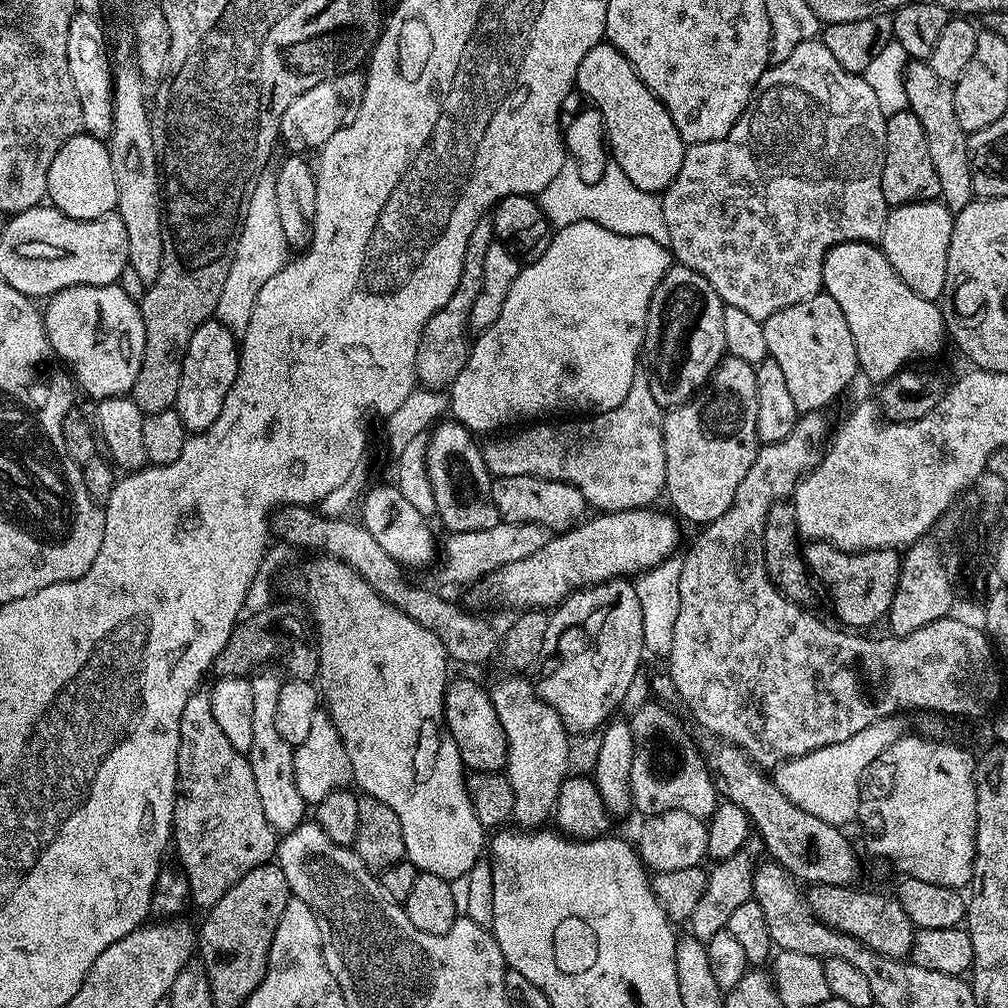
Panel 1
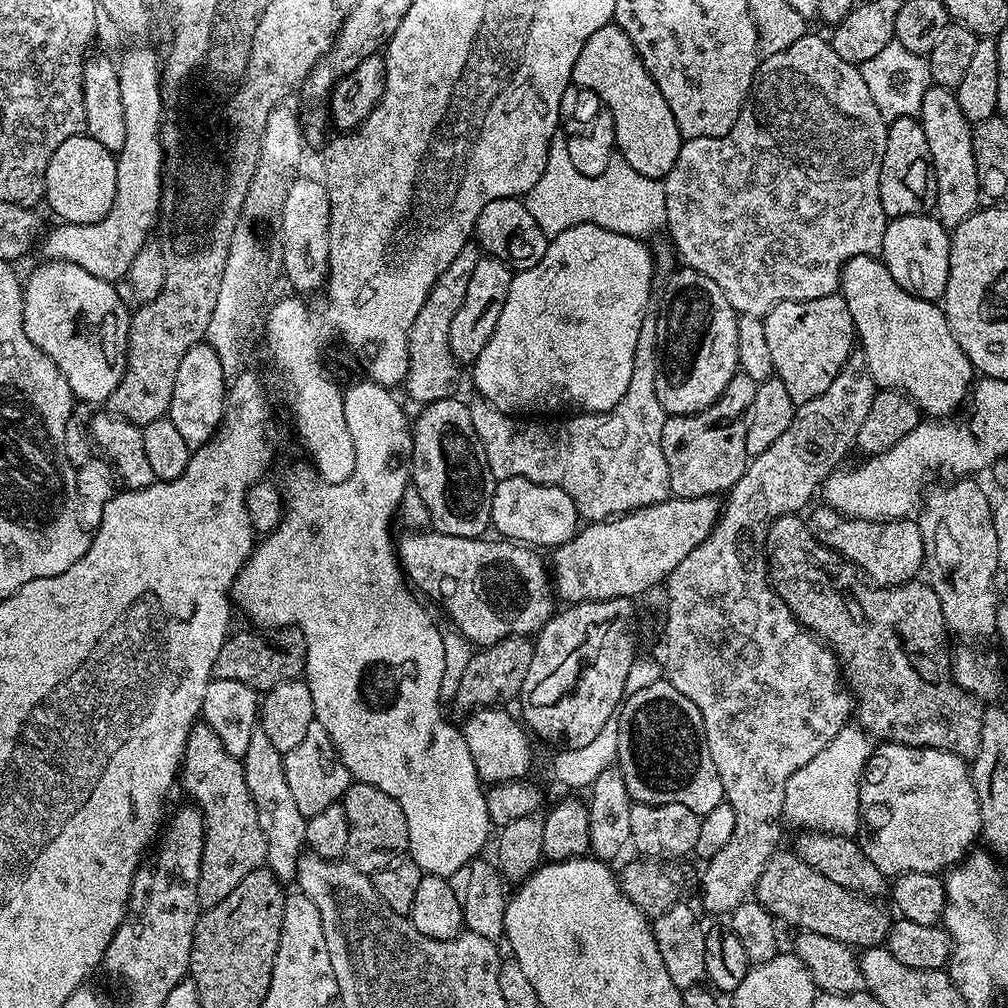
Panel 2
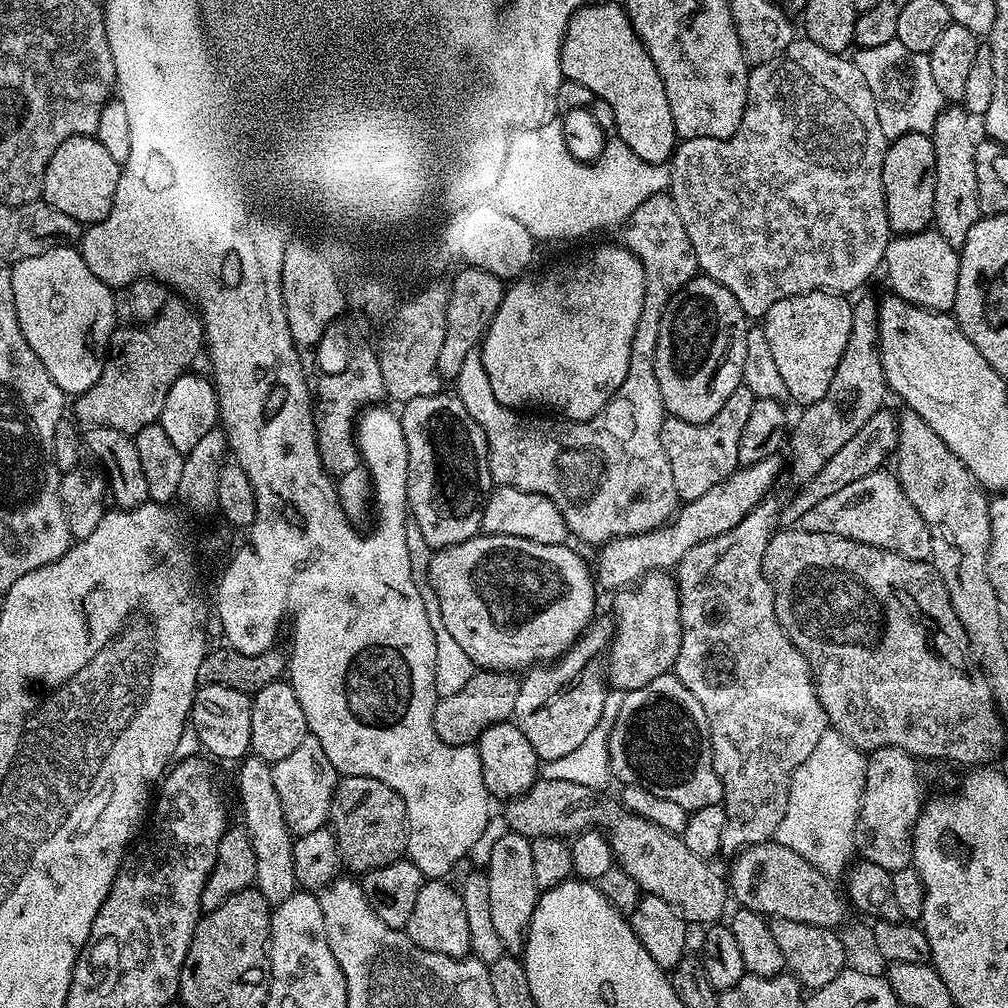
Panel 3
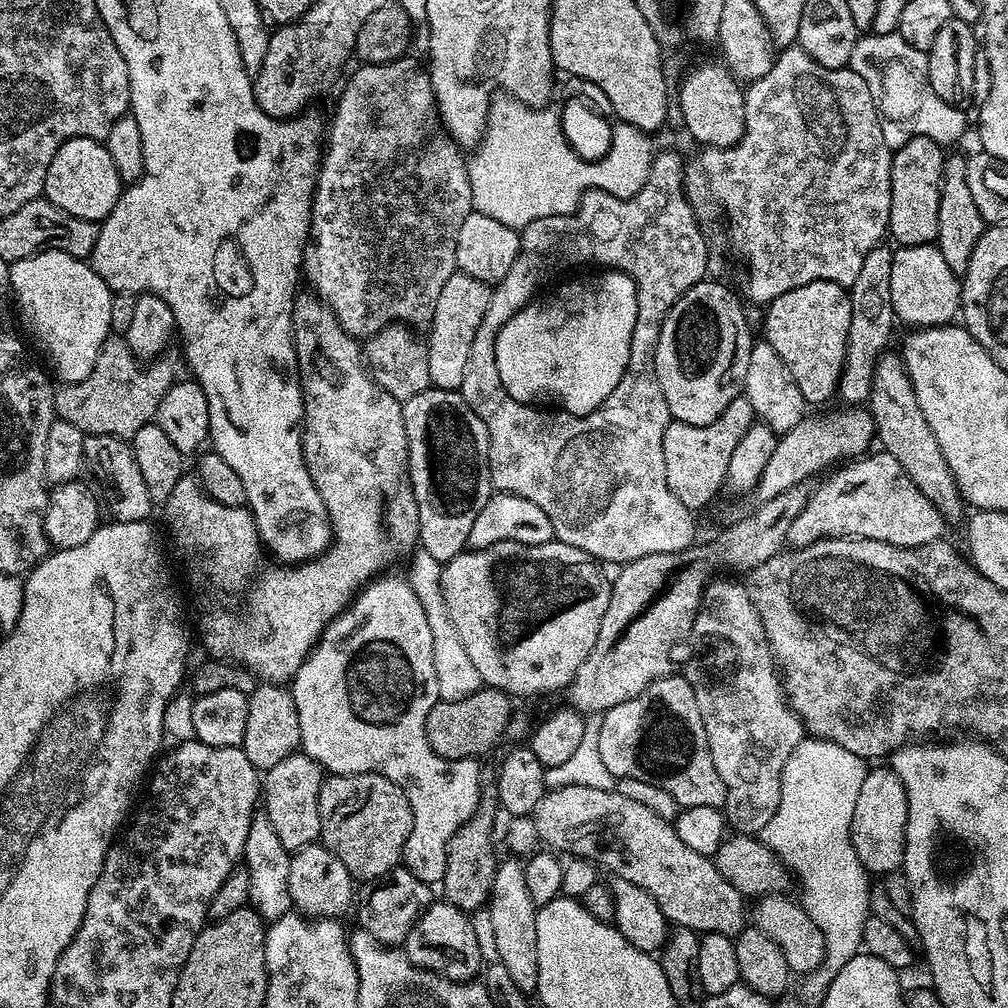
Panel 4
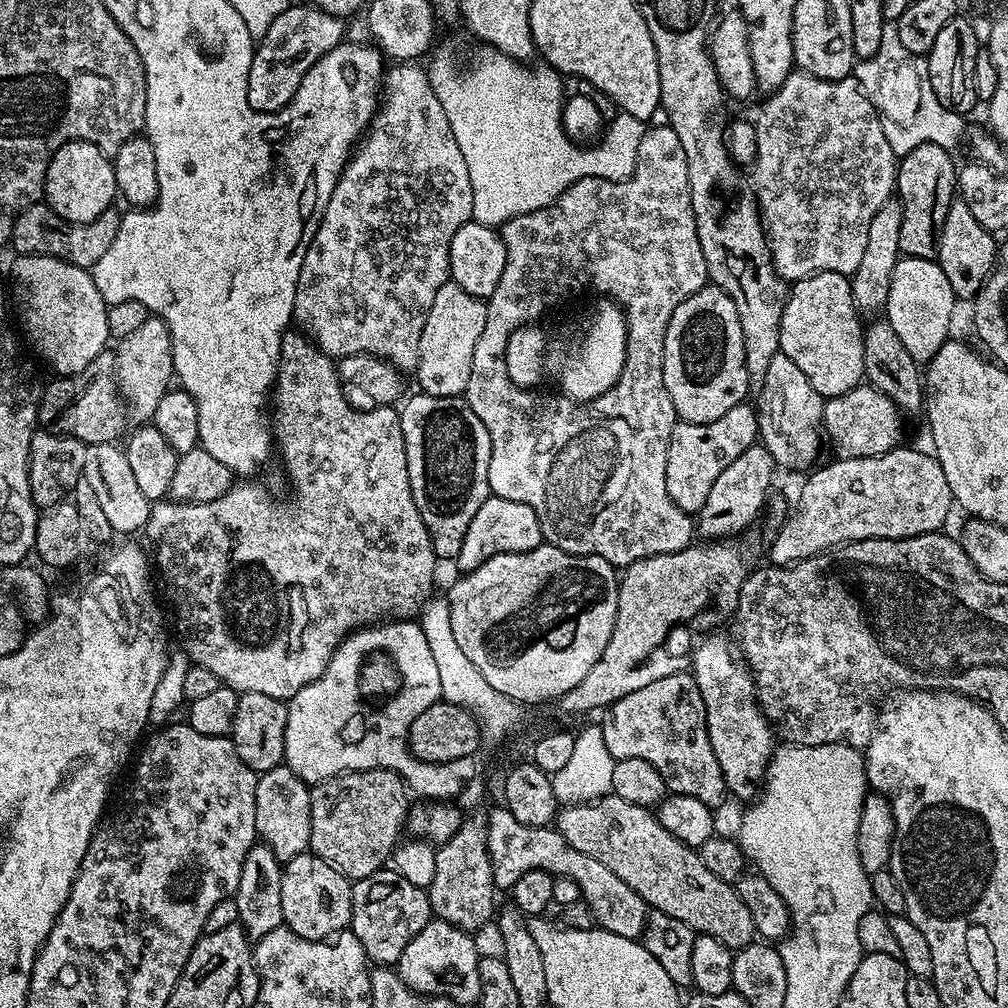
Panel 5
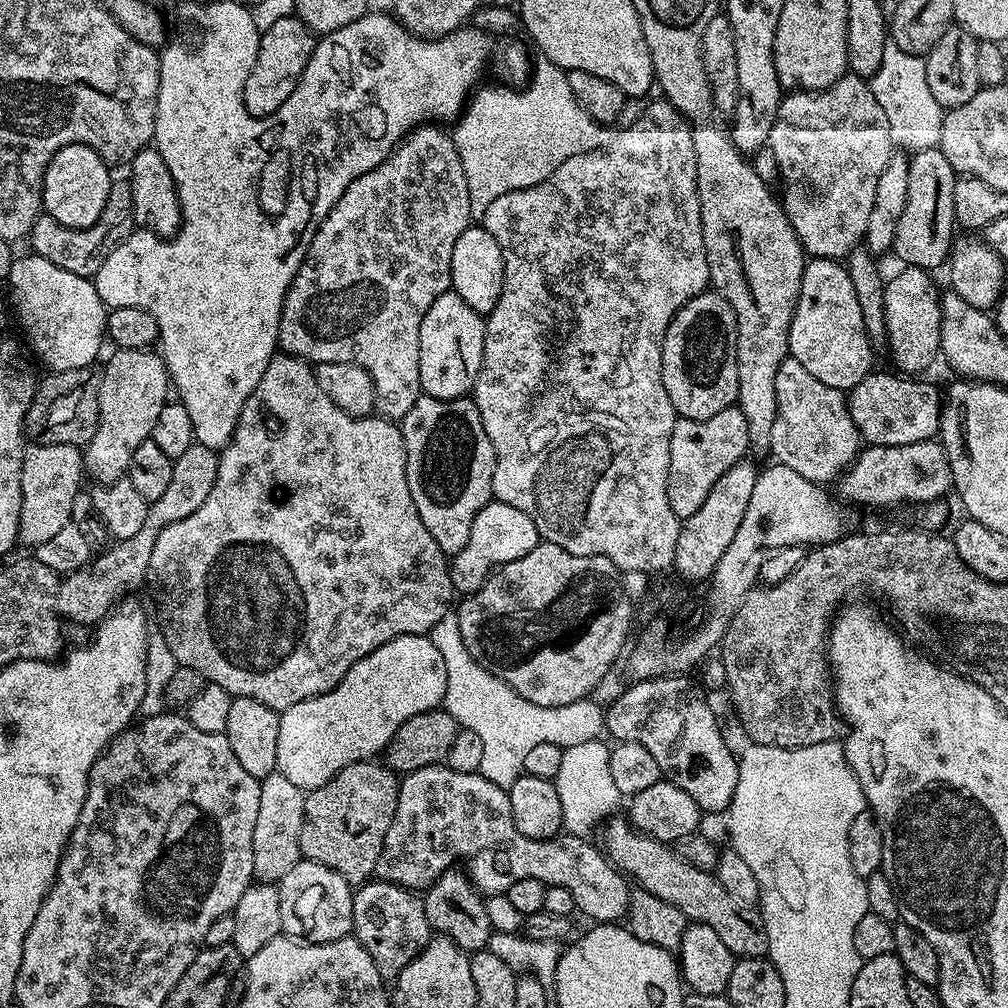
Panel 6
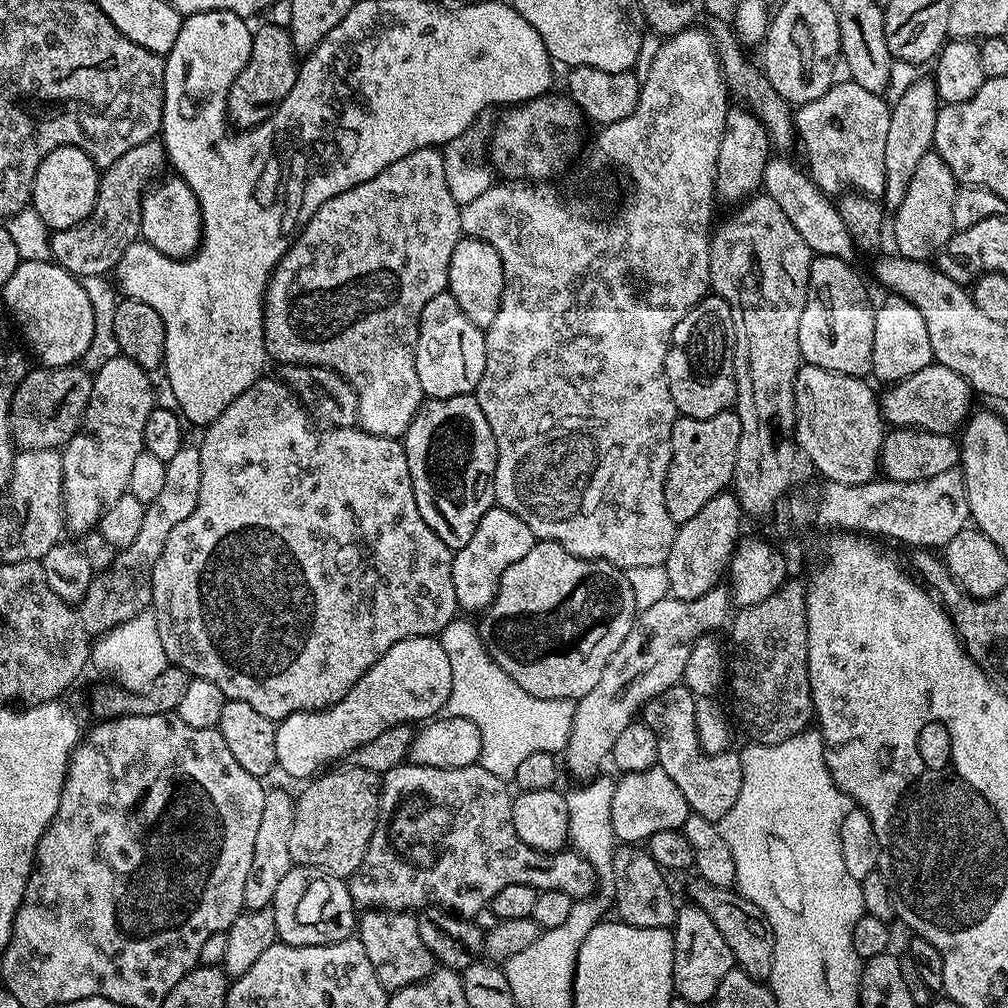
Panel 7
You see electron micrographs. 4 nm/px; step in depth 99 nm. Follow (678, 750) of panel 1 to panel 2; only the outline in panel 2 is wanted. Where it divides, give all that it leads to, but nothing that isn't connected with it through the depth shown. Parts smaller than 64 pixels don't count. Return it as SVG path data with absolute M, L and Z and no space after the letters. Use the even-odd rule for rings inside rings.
M667 678L659 679L638 689L633 696L631 693L623 701L615 763L620 769L626 790L635 803L677 804L704 816L714 810L714 806L725 803L725 798L722 778L718 778L718 770L714 770L714 758L710 758L710 750L704 741L702 714L698 714L698 706L694 706L694 702L686 698L686 694L674 690Z

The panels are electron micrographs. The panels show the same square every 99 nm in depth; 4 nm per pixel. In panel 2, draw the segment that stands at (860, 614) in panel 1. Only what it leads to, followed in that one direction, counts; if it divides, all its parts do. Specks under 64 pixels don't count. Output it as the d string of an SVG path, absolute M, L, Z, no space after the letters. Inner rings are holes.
M813 507L807 513L806 523L810 534L814 534L817 542L833 548L844 559L855 564L871 583L877 586L906 584L921 575L924 566L924 543L919 523L915 519L887 522L854 520L841 516L833 508L819 507Z

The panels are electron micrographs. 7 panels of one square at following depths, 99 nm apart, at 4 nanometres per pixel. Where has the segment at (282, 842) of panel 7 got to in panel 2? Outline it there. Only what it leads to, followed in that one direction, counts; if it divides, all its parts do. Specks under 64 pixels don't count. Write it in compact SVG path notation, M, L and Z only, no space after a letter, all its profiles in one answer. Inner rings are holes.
M313 723L310 730L306 730L302 742L294 746L294 750L283 753L286 782L290 785L290 795L294 798L298 810L307 818L326 810L326 806L341 803L344 791L354 783L352 775L336 754L334 742L330 742L330 734L322 730L322 726Z

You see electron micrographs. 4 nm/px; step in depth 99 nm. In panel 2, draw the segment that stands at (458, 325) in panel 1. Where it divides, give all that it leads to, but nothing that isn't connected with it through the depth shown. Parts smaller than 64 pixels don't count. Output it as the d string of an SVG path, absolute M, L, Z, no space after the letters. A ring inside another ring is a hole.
M475 243L464 244L462 250L458 250L458 258L442 270L422 310L418 310L418 318L414 318L408 332L408 373L402 385L403 391L408 391L409 401L423 406L447 400L455 393L452 391L456 388L458 365L450 350L450 322L454 322L454 314L458 314L458 306L462 306L470 274L474 266L478 266L481 255L481 249Z

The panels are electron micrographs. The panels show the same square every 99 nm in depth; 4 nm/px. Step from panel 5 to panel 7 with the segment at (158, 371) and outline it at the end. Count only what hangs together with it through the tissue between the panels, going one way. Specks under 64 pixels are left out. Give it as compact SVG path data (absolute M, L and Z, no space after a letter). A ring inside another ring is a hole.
M118 355L110 358L110 362L106 362L101 368L95 369L92 378L92 389L90 390L90 402L86 406L86 414L84 415L84 423L80 425L79 430L70 438L70 442L64 445L62 449L62 490L64 491L64 526L69 533L77 532L83 534L91 532L99 525L102 514L106 510L106 506L110 506L110 502L118 502L118 498L122 498L122 494L128 491L128 483L130 482L130 470L134 466L134 461L138 459L138 454L144 451L144 431L146 430L146 418L150 418L152 409L156 405L156 393L154 391L153 377L142 366L138 366L138 362L130 362L130 358Z

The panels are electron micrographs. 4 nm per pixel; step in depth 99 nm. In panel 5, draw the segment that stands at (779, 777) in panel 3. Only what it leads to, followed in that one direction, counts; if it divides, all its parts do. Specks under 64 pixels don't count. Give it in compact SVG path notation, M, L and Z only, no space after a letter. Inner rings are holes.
M708 636L700 644L696 652L696 661L690 667L691 675L696 678L696 685L702 694L702 702L706 710L706 730L710 734L710 746L714 750L714 758L718 758L718 766L722 766L724 786L738 799L748 802L757 795L768 767L768 759L774 751L774 729L760 709L756 701L756 684L752 681L752 673L748 665L738 655L733 641L724 636Z

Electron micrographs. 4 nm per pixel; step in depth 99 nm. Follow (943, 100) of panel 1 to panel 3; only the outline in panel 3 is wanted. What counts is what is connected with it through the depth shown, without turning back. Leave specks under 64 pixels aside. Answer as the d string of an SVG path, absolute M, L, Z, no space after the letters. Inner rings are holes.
M960 106L945 107L938 114L930 133L936 159L934 182L934 228L950 246L959 250L970 234L970 226L982 215L978 198L978 174L974 174L974 154L978 136L972 133L973 121Z

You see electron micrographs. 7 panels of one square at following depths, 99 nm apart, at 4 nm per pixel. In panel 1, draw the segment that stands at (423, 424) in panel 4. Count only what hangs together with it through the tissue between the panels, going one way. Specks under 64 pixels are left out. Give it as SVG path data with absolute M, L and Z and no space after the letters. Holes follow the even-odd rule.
M451 418L441 419L428 432L426 470L430 474L430 487L434 489L436 516L448 527L449 533L490 530L490 526L501 523L492 493L494 477L488 471L481 445L476 445L476 440L473 433Z

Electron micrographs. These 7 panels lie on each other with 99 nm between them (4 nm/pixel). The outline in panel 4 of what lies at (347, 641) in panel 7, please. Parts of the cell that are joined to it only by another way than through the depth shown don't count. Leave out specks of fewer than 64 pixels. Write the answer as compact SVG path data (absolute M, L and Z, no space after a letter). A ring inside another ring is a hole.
M300 290L296 293L296 301L292 307L292 341L296 351L296 365L300 371L300 389L304 395L304 423L300 437L302 438L302 454L306 466L310 470L310 478L314 478L314 486L318 494L322 496L322 502L328 511L328 523L332 526L332 542L320 553L319 556L303 562L293 563L291 566L280 566L284 568L264 568L252 580L256 567L260 564L260 551L262 545L256 524L252 521L252 514L247 507L241 506L231 508L222 506L210 498L199 479L195 475L185 474L180 477L178 486L174 486L170 498L162 505L164 520L172 531L172 540L184 559L184 568L188 571L188 584L196 591L196 612L200 615L200 640L208 651L209 657L217 660L235 661L249 668L261 681L283 685L291 681L296 675L302 662L316 647L320 636L328 629L332 619L344 611L356 598L357 592L363 589L364 585L371 584L381 574L387 573L388 568L399 556L407 557L417 547L420 539L420 523L418 522L418 502L412 493L412 486L408 483L408 439L406 438L406 422L404 421L404 405L401 401L394 399L386 390L372 380L364 362L362 344L359 339L354 338L338 322L338 318L332 313L327 304L321 302L320 297L311 290Z

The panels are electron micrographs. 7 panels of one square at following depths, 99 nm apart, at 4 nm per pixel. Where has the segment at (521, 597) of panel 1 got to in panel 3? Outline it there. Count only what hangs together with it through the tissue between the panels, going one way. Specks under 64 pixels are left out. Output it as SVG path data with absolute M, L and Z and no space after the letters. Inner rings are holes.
M779 455L767 456L758 462L741 466L731 472L718 486L706 490L706 494L681 503L675 516L652 532L643 532L633 536L622 536L609 540L599 549L594 560L594 579L601 589L619 590L627 588L641 580L648 572L663 572L675 569L681 558L694 546L702 542L710 542L710 538L718 538L718 534L726 534L726 530L734 530L754 506L758 506L769 495L768 492L776 484L780 476Z

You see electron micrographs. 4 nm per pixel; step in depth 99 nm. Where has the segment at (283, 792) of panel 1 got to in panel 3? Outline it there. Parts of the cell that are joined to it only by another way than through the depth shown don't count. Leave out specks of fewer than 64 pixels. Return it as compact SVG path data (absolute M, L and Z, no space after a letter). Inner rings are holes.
M251 754L239 761L240 773L236 776L236 792L240 795L240 808L244 811L242 826L248 832L254 846L254 858L258 862L258 874L254 887L275 906L286 902L290 894L298 890L294 874L293 834L286 826L286 814L282 814L282 798L274 787L272 765Z

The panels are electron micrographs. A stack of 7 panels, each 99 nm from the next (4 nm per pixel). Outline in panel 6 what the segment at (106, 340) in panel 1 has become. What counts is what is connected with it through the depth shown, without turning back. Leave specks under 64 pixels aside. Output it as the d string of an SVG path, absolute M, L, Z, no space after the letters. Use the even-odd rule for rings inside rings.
M35 254L27 255L17 255L13 259L12 269L6 281L7 287L12 287L12 304L16 307L16 316L24 327L23 339L26 344L28 339L28 344L36 351L37 358L52 372L93 367L97 363L95 360L100 347L106 344L108 326L108 312L102 298L98 298L95 283L87 276L70 274L70 270L54 266L54 262L46 262L46 258Z

